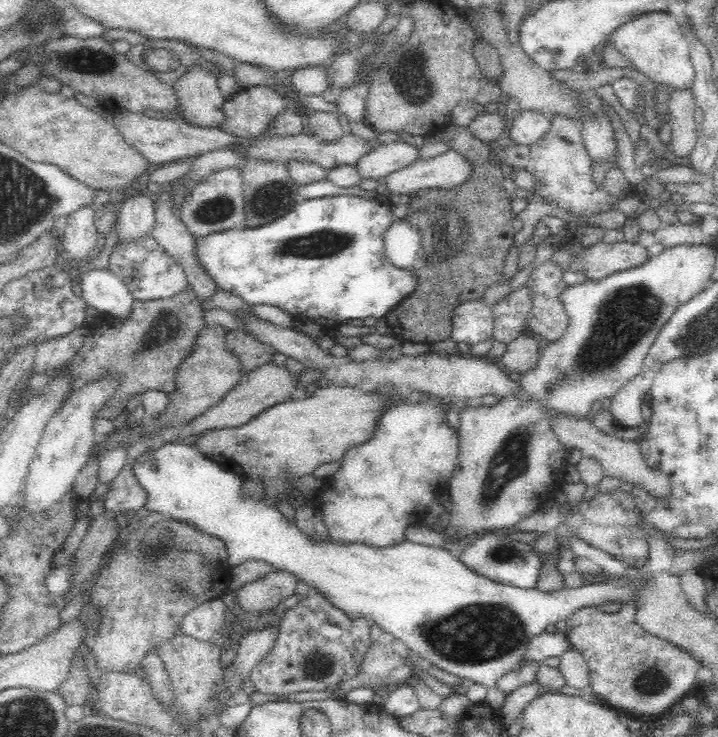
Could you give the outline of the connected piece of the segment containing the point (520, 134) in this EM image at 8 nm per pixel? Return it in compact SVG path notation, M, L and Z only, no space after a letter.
M519 112L512 119L510 137L514 141L534 144L553 128L553 120L538 112Z

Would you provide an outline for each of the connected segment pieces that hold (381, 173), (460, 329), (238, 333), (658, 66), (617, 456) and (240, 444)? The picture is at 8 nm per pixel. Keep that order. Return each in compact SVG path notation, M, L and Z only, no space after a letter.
M393 141L380 144L374 152L364 156L356 165L360 167L364 178L383 180L387 174L422 158L422 154L424 154L422 145Z
M474 299L458 306L453 311L452 338L458 342L475 345L486 342L494 329L494 311L483 299Z
M245 328L228 331L223 341L223 348L237 360L240 376L259 366L272 363L272 356L278 352L274 343L263 341L261 336Z
M669 12L644 14L620 26L608 36L608 43L660 87L689 90L695 82L696 69L691 60L689 42L683 38L679 24Z
M540 405L541 412L545 414L549 429L553 432L557 441L566 449L580 450L581 456L591 458L603 467L606 475L619 478L626 483L642 483L656 495L665 495L669 489L668 477L658 470L650 470L641 460L639 443L637 440L624 442L615 434L600 430L584 415L568 414L550 405Z
M326 385L325 388L318 388L310 395L301 394L298 398L288 398L279 402L242 426L208 430L191 443L195 443L197 450L210 460L239 476L255 475L262 471L266 475L266 487L268 487L266 496L272 499L285 490L285 486L279 482L282 467L290 467L292 473L296 473L296 475L312 475L314 469L324 462L341 462L350 450L370 442L376 436L376 432L380 428L380 420L384 418L384 414L390 408L400 406L400 404L410 404L411 401L423 402L423 398L407 399L394 397L388 393L373 392L363 387L334 388Z

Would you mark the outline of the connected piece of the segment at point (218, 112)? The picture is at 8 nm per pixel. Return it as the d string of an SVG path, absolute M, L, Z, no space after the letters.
M197 67L173 86L179 98L179 117L204 129L227 126L228 116L224 111L227 101L216 78Z

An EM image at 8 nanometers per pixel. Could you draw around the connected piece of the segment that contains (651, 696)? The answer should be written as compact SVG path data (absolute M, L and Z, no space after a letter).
M636 600L621 605L616 613L604 612L600 605L576 608L565 618L569 644L587 660L592 694L598 699L638 714L667 712L696 686L700 665L676 643L649 633L636 622Z

